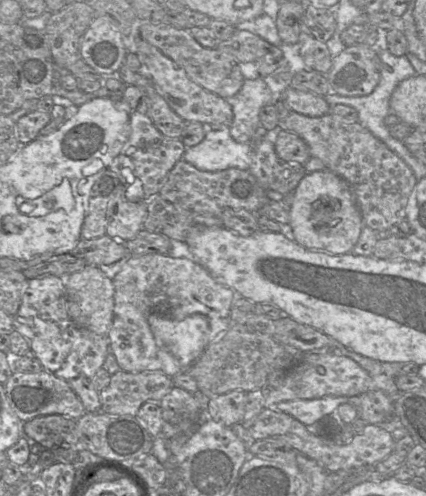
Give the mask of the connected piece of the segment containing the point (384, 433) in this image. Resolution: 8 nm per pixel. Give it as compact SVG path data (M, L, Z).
M264 408L256 417L242 423L255 440L281 440L306 457L318 462L328 472L374 465L389 456L395 444L391 433L381 426L366 425L360 434L354 435L349 444L343 445L334 441L332 437L319 436L313 428L308 428L290 414L281 412L276 408Z

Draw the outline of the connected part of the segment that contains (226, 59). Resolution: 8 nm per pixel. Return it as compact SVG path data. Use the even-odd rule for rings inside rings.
M142 22L140 38L174 61L193 82L222 98L230 98L237 94L244 83L245 78L241 73L239 62L232 55L217 48L203 47L189 34L188 30L177 29L166 22Z

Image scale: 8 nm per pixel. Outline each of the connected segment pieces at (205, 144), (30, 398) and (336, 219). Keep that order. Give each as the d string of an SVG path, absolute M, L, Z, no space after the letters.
M229 128L206 129L204 139L185 149L183 160L202 171L216 172L228 168L249 170L254 151L253 142L235 141Z
M45 369L35 373L14 370L3 387L10 406L23 422L30 421L37 416L52 414L77 420L86 413L81 399L72 389L69 381L59 378Z
M330 170L304 175L293 191L289 223L298 244L335 255L351 252L365 225L350 185Z

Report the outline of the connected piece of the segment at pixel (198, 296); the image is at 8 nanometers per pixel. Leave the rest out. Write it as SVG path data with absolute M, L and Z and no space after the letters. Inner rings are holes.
M158 253L130 255L118 271L113 271L113 284L114 319L108 340L110 351L123 371L163 372L171 378L188 372L189 367L183 367L174 355L157 343L148 322L152 311L159 311L176 319L197 313L206 316L209 322L209 343L231 327L230 315L236 292L218 282L195 259Z

